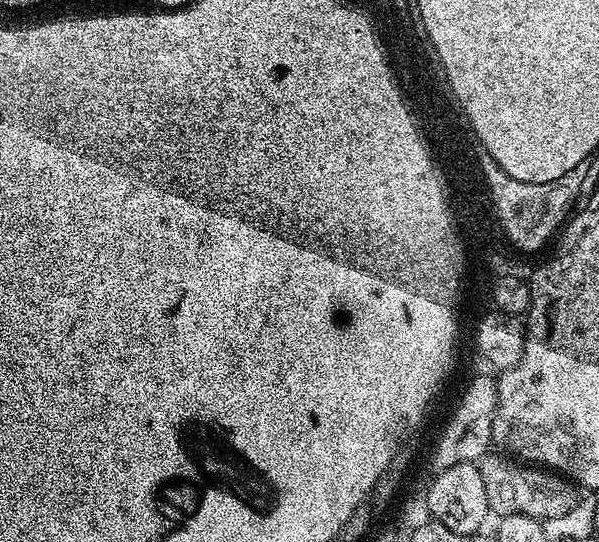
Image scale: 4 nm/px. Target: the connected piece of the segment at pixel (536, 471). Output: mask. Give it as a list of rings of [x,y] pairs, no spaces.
[[[501,451],[486,453],[476,464],[487,492],[489,509],[497,518],[524,514],[543,521],[563,516],[578,502],[577,486],[569,478],[545,467],[522,462]]]

